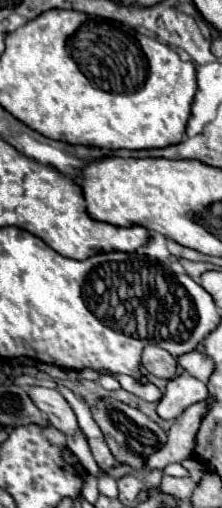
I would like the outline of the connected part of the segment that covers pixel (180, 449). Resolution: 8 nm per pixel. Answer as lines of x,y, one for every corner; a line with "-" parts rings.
204,403
188,407
170,427
166,445
160,451
146,457
142,465
142,473
152,469
164,469
170,463
182,463
184,459
188,459
202,417
204,417

